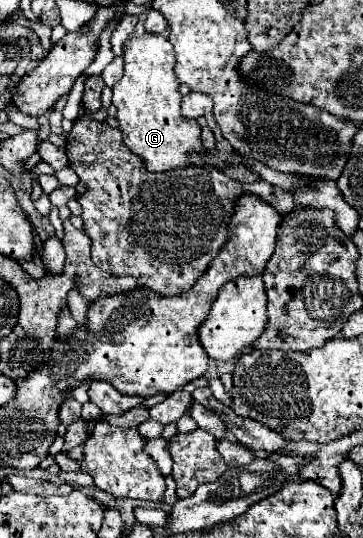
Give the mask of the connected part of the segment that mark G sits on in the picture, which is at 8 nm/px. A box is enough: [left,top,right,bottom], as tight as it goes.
[113,35,207,173]

